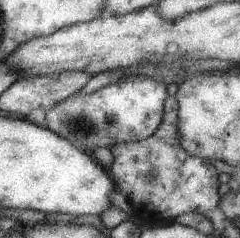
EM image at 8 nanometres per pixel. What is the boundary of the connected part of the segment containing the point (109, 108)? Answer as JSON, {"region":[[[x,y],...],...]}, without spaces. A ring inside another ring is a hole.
{"region":[[[152,77],[125,78],[92,94],[71,95],[47,111],[46,126],[79,150],[93,155],[97,147],[110,149],[117,143],[149,138],[162,123],[168,96],[164,80]]]}

